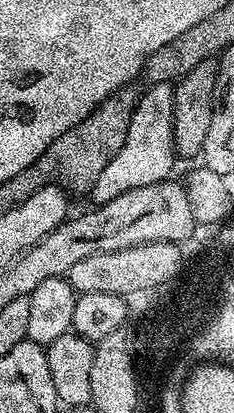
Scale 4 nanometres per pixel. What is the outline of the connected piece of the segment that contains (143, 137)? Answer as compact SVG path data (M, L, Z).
M157 82L146 87L148 90L134 103L129 132L125 132L125 144L121 144L121 152L105 164L105 172L97 176L95 187L89 191L96 207L113 200L123 192L133 188L157 184L172 177L177 155L175 152L175 137L173 136L173 118L171 108L175 99L175 88L169 82Z

